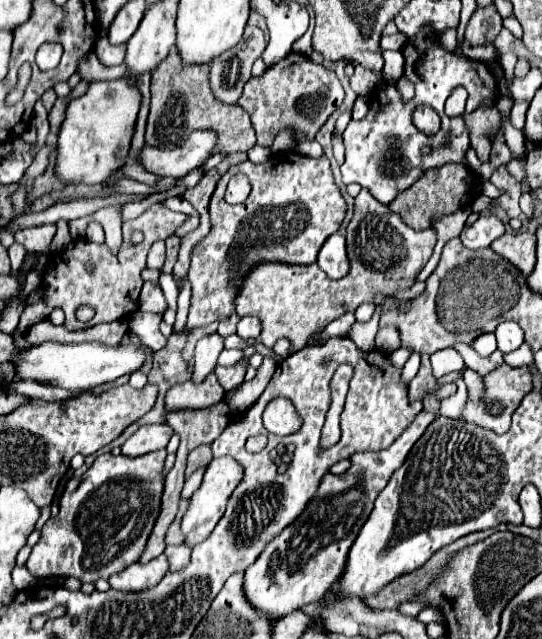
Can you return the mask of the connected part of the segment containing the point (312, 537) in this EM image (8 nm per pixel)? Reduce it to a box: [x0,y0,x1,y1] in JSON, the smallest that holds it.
[244,412,434,616]

